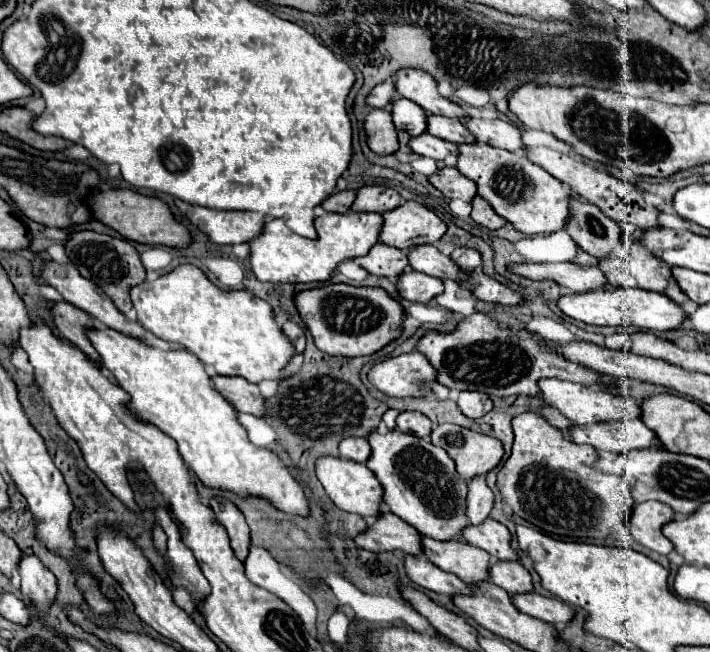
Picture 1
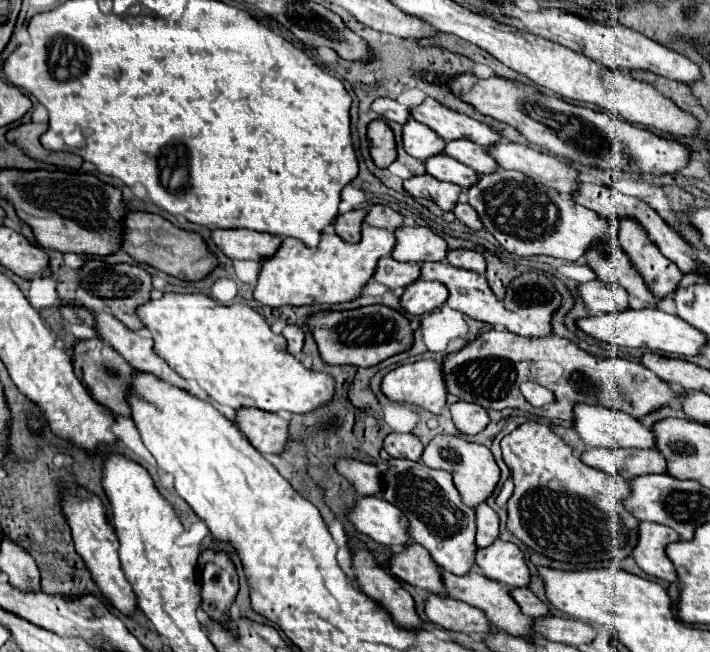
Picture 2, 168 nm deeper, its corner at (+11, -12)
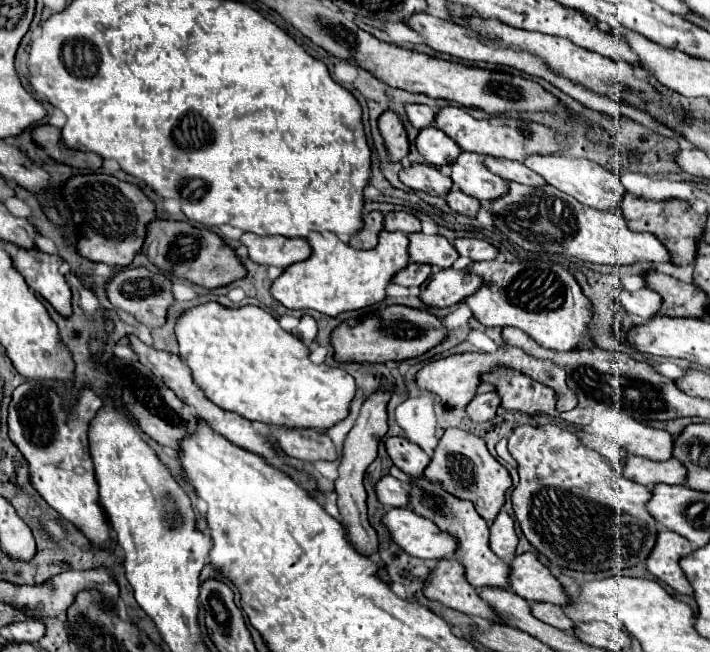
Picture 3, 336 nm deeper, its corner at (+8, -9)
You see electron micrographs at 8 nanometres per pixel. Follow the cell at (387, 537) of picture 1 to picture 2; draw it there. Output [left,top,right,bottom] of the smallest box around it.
[391,544,447,594]

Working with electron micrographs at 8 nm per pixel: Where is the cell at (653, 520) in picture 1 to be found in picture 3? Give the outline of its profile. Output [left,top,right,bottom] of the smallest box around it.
[646,529,694,595]

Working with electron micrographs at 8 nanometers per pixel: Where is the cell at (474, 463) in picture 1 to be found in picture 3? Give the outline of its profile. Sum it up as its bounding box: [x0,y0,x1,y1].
[424,429,512,523]

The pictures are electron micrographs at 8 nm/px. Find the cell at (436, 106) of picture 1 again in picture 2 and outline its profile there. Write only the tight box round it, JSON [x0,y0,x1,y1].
[411,98,501,148]

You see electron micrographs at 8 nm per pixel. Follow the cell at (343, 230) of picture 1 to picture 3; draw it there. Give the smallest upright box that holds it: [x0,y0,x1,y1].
[270,231,408,315]

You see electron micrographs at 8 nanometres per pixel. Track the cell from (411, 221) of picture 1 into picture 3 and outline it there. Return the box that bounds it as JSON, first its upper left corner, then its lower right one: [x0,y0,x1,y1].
[408,233,458,269]

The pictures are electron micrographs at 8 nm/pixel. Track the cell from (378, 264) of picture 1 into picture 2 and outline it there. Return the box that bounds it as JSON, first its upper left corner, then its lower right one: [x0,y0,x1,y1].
[373,256,421,288]

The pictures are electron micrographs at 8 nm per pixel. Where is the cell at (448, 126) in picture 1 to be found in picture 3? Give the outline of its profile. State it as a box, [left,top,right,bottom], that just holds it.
[484,157,544,185]

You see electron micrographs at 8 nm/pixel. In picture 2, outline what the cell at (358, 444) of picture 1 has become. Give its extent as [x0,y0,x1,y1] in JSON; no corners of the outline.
[337,460,381,496]

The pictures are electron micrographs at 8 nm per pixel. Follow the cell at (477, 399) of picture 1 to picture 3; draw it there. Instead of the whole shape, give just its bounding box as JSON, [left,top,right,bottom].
[466,393,500,423]

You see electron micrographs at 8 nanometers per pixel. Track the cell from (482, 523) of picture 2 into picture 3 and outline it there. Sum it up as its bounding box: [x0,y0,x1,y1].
[490,509,518,557]

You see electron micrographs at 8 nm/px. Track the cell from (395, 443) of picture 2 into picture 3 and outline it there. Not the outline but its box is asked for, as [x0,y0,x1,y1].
[384,437,430,475]

